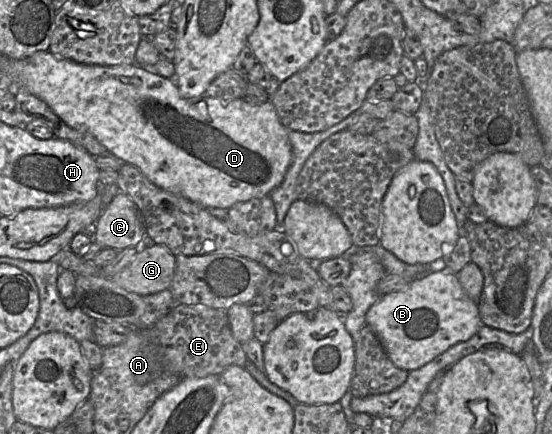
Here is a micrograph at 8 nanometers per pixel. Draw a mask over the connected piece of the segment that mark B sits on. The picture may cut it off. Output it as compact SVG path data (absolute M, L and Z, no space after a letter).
M449 270L428 272L412 280L403 290L381 296L369 308L365 320L391 362L408 372L426 365L451 346L469 340L482 325L478 304L467 296L457 274Z

